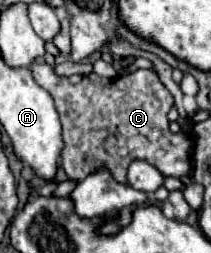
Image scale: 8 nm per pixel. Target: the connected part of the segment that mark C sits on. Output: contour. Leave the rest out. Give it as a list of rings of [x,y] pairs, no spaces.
[[[32,64],[30,72],[34,80],[50,92],[54,98],[56,110],[60,114],[62,122],[62,138],[64,138],[64,150],[62,150],[62,168],[66,170],[70,180],[82,182],[86,176],[94,174],[96,170],[108,170],[116,182],[126,182],[128,166],[134,160],[144,160],[152,164],[162,176],[176,176],[182,178],[190,172],[190,148],[192,138],[188,138],[184,132],[172,134],[168,128],[168,110],[174,106],[172,94],[166,90],[166,86],[158,80],[154,70],[136,70],[128,76],[116,76],[116,78],[102,78],[94,72],[84,76],[82,82],[70,84],[68,78],[56,76],[52,72],[52,66],[48,64]]]

